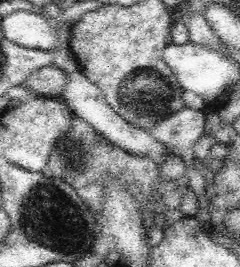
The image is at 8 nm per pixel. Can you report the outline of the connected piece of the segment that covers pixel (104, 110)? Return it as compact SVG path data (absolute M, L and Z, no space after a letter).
M64 70L64 74L67 80L61 99L70 106L70 109L76 116L88 122L105 140L108 140L114 146L122 148L125 152L130 152L137 156L148 156L159 164L166 162L166 158L170 156L170 151L166 149L164 144L154 139L151 133L152 130L132 126L122 116L119 116L106 103L106 99L104 99L100 88L96 84L93 84L93 82L90 82L81 70L70 74Z

